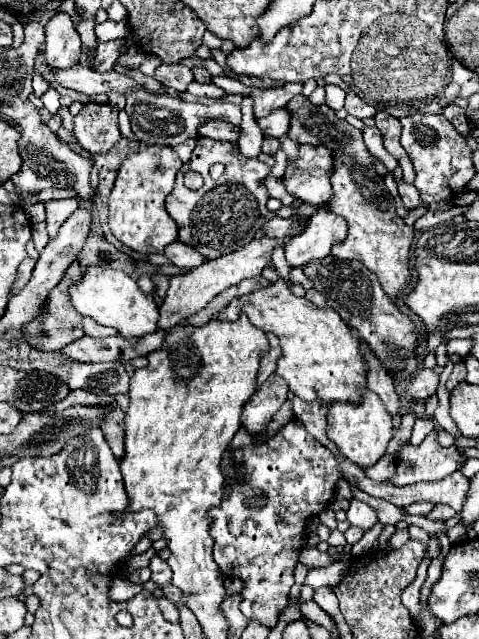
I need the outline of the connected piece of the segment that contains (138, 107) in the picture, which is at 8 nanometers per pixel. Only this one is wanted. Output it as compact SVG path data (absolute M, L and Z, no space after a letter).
M135 90L127 94L127 106L125 112L131 118L131 128L133 134L145 142L145 144L165 144L165 146L175 146L181 144L189 138L195 138L195 130L207 122L207 118L217 118L217 120L227 120L233 126L241 124L241 106L231 104L231 102L213 102L211 106L201 104L201 102L183 102L171 96L157 96L147 90Z

